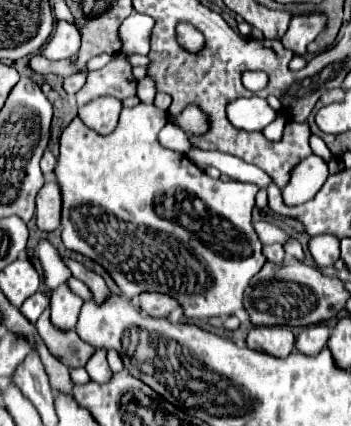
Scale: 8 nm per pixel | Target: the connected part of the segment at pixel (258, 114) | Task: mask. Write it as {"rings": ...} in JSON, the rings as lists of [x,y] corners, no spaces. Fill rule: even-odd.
{"rings":[[[251,96],[251,98],[233,100],[231,106],[227,106],[227,116],[237,128],[255,132],[255,130],[263,130],[269,122],[273,122],[277,112],[267,104],[265,98]]]}

